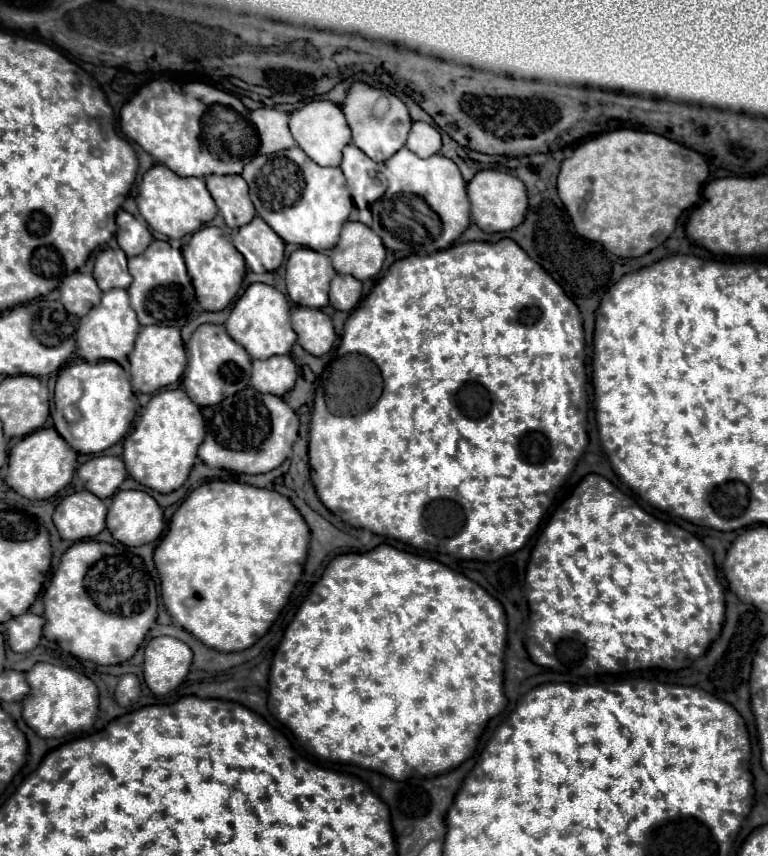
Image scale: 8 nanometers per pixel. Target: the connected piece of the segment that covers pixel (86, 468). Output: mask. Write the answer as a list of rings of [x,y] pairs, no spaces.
[[[98,455],[78,467],[78,477],[84,481],[88,491],[106,499],[112,497],[126,479],[126,467],[122,457]]]

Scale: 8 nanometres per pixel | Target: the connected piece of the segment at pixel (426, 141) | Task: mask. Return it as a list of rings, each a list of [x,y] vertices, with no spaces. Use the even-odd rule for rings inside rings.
[[[414,121],[408,141],[406,141],[406,147],[420,157],[430,157],[440,151],[442,137],[432,125],[422,123],[422,121]]]

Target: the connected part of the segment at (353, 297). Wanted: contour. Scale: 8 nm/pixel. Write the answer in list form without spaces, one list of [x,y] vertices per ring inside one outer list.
[[[336,275],[330,283],[330,305],[340,311],[352,311],[362,299],[362,283],[352,275]]]

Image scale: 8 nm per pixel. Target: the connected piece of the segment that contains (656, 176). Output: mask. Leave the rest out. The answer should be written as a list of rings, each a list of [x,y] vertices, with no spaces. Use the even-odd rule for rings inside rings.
[[[618,129],[582,143],[570,159],[562,161],[558,175],[558,195],[566,205],[566,211],[572,217],[576,231],[582,237],[598,241],[618,257],[642,257],[644,253],[648,253],[656,245],[662,245],[668,239],[684,209],[700,201],[702,185],[706,179],[708,163],[694,149],[688,149],[650,131]]]

